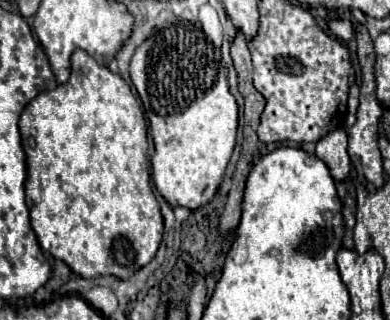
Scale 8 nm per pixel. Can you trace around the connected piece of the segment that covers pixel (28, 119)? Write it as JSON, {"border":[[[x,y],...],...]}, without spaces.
{"border":[[[75,50],[75,54],[71,56],[71,78],[67,84],[57,86],[55,90],[49,92],[41,92],[37,98],[33,98],[25,112],[21,114],[19,120],[19,130],[21,130],[21,140],[23,140],[23,148],[27,154],[27,172],[29,172],[29,180],[25,186],[25,194],[27,194],[27,204],[29,204],[29,212],[31,212],[31,228],[35,230],[35,236],[39,240],[39,246],[49,252],[53,258],[65,262],[75,274],[83,276],[83,278],[97,278],[97,276],[115,276],[119,280],[127,280],[131,278],[139,268],[143,268],[145,264],[149,264],[159,248],[161,242],[161,234],[163,234],[163,216],[157,204],[157,198],[153,196],[151,190],[151,178],[149,178],[149,160],[147,160],[147,124],[143,118],[143,110],[141,110],[141,102],[139,98],[133,96],[129,84],[119,76],[113,74],[109,68],[99,66],[87,52],[83,50]]]}

